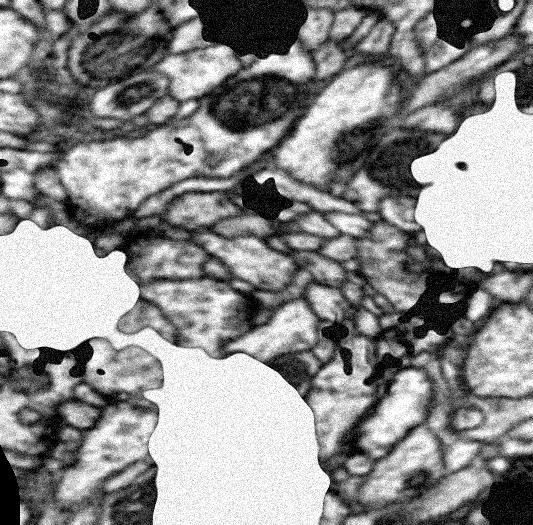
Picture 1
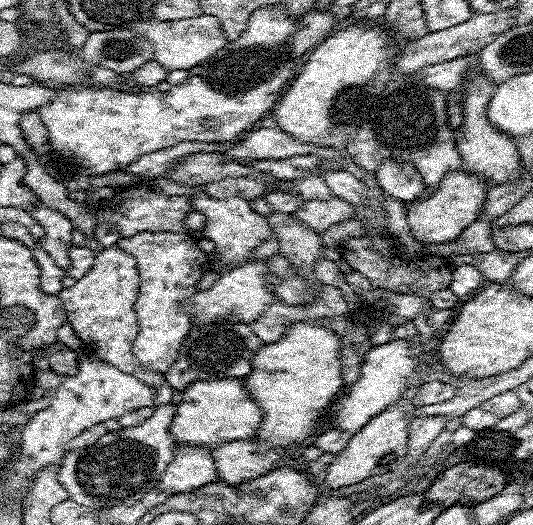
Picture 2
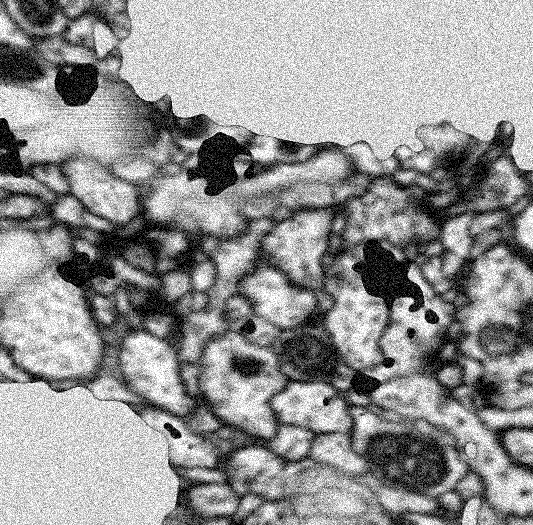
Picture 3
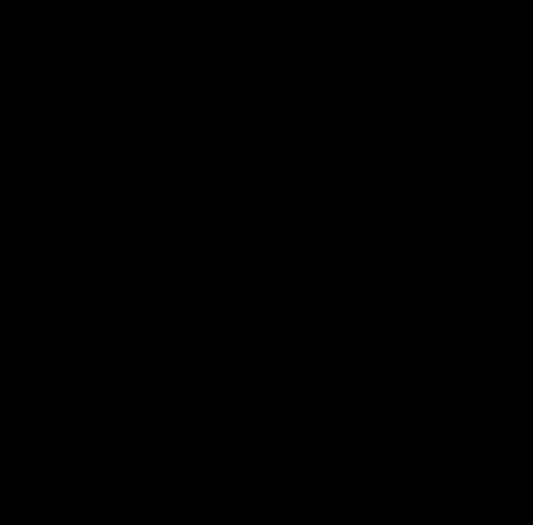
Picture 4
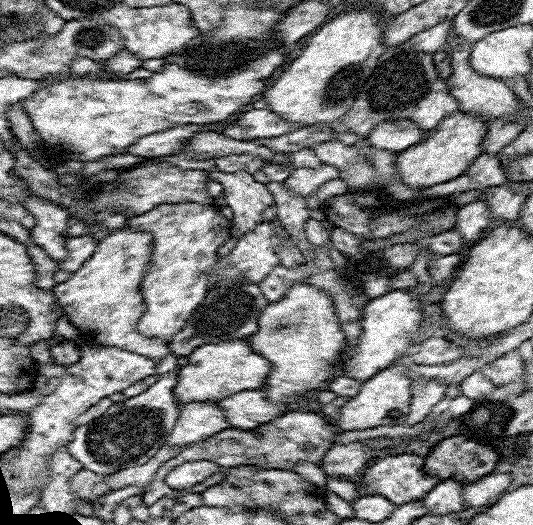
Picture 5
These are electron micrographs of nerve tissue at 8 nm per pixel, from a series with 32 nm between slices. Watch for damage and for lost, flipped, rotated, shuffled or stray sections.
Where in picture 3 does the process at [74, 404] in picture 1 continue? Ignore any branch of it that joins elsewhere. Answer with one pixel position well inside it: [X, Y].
[451, 375]

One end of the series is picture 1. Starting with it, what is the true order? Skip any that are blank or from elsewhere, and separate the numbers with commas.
1, 2, 5, 3

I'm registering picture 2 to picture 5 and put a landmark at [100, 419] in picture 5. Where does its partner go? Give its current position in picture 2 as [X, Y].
[92, 448]

